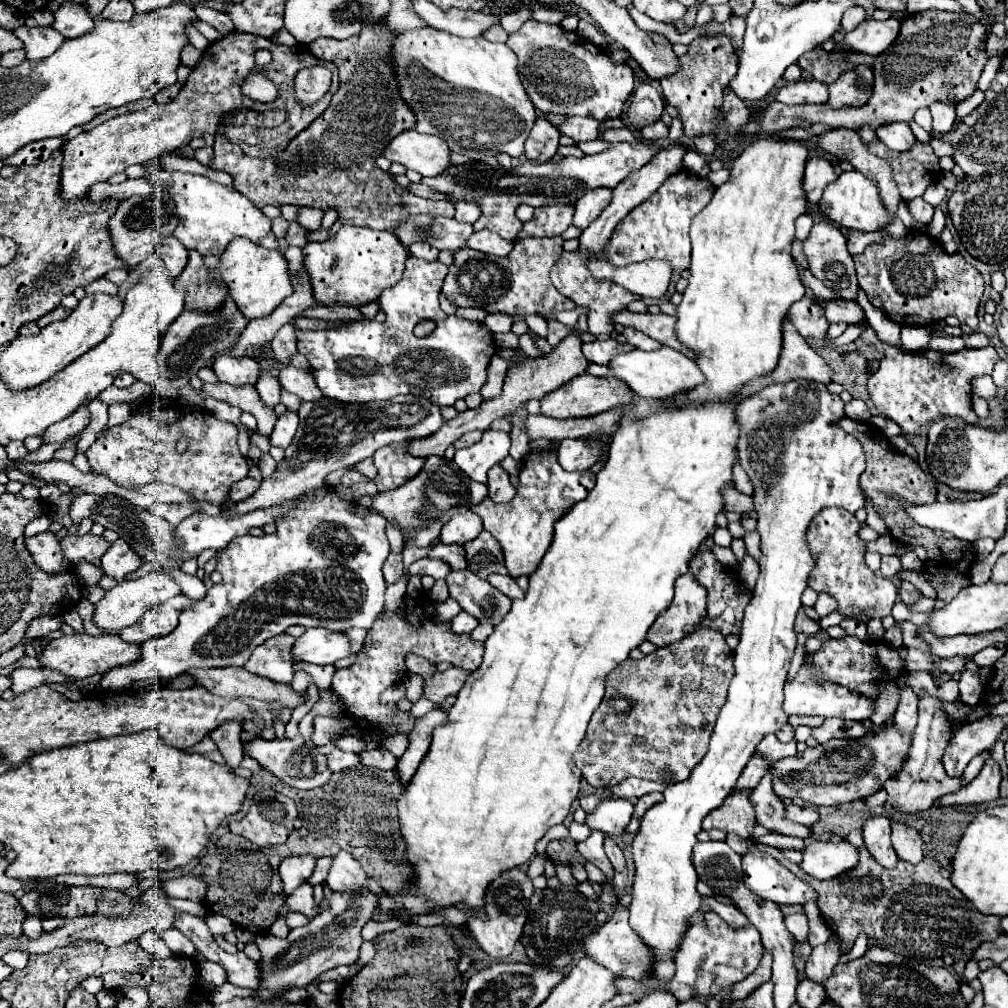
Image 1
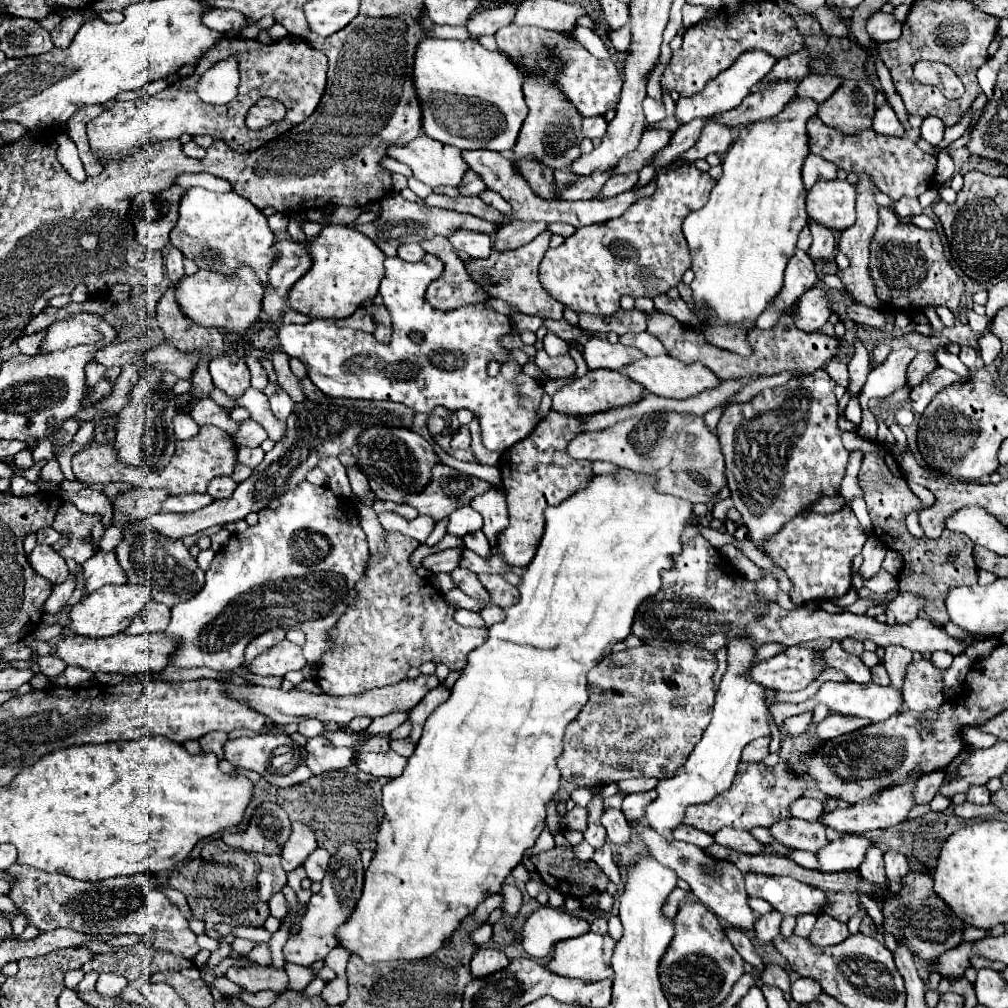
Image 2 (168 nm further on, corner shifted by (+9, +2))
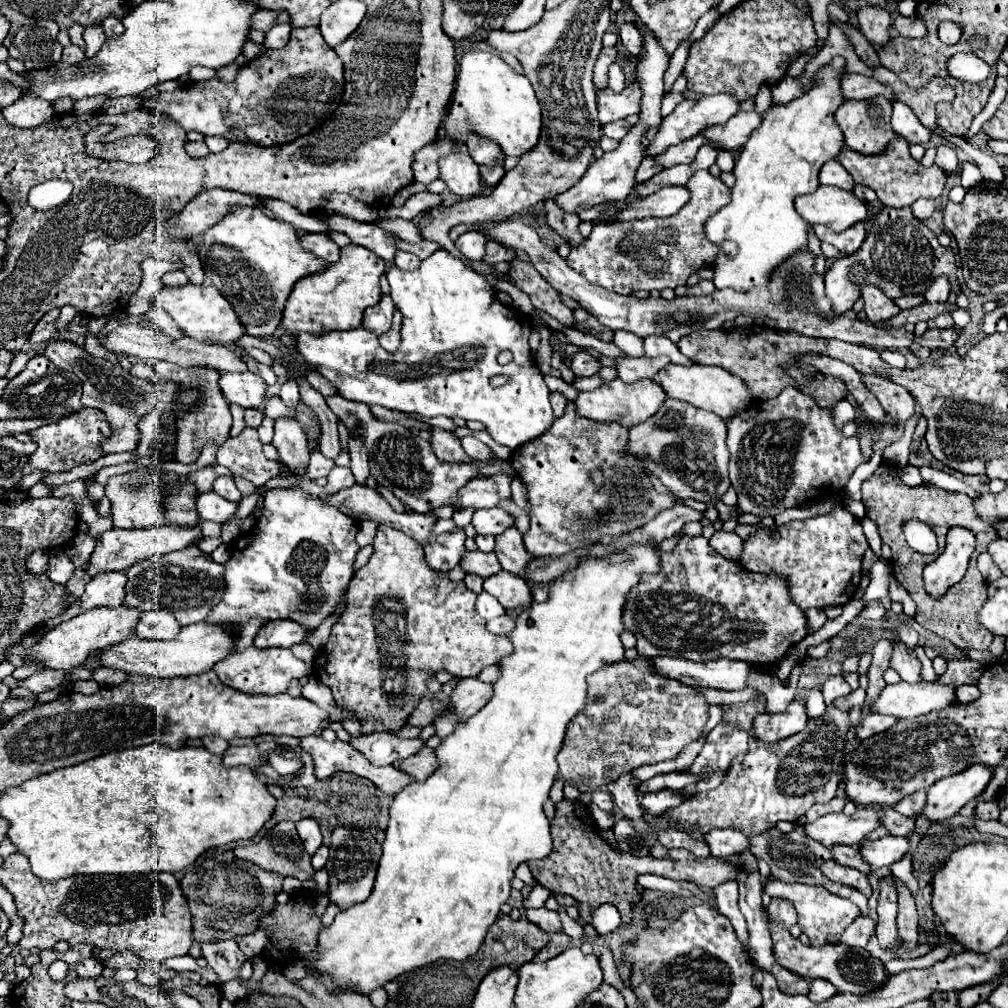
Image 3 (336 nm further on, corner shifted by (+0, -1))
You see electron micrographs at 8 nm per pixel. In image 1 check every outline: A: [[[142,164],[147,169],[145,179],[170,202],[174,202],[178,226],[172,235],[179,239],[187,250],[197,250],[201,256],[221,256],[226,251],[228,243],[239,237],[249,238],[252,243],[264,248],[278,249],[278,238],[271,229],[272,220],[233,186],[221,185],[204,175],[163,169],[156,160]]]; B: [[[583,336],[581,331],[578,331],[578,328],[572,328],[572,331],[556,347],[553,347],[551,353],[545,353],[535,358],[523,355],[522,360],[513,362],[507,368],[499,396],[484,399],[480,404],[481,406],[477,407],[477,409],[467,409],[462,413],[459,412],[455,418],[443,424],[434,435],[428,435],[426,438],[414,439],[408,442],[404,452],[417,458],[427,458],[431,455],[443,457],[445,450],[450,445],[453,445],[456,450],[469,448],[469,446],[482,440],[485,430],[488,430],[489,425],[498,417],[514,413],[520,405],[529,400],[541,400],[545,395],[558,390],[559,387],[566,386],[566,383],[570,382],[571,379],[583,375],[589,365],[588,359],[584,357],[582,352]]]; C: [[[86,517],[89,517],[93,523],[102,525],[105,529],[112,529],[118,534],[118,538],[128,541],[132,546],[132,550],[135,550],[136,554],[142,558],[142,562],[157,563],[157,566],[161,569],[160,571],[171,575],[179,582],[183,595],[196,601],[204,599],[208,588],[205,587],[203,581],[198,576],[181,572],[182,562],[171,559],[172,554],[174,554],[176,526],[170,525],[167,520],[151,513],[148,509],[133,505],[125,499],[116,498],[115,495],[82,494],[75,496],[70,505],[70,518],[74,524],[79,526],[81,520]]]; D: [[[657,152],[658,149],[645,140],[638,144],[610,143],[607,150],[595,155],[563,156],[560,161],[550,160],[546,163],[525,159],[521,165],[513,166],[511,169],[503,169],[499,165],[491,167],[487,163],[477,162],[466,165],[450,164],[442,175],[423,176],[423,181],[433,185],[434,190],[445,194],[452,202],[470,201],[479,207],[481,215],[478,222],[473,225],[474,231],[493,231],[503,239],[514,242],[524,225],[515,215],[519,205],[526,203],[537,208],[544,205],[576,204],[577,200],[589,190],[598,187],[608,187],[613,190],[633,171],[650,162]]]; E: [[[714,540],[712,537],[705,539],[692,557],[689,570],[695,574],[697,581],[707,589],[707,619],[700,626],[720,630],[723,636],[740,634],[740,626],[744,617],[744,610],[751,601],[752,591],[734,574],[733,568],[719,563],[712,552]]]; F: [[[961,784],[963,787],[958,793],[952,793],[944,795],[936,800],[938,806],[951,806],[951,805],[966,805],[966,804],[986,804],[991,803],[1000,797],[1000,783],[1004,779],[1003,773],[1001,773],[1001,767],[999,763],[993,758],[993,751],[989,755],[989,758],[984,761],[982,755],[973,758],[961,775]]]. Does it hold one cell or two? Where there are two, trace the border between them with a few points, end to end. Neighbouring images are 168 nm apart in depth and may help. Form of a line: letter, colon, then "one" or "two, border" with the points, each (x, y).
A: one
B: two, border (483, 432), (479, 429), (470, 430), (459, 436), (451, 444)
C: one
D: one
E: one
F: two, border (984, 761), (979, 772), (963, 787)

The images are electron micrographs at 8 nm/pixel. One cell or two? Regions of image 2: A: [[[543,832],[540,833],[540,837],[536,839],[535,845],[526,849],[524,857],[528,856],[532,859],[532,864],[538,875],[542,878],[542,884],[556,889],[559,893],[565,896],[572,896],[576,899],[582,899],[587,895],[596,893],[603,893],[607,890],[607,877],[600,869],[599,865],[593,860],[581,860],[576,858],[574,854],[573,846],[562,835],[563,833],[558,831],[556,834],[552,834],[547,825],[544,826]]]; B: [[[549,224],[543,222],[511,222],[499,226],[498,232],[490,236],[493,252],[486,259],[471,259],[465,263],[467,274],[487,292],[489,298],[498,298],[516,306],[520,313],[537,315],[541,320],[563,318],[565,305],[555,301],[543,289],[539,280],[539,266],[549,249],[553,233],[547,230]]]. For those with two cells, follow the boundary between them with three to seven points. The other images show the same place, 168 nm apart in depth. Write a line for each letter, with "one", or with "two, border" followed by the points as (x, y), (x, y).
A: two, border (554, 834), (554, 846), (535, 854), (531, 858)
B: two, border (546, 230), (516, 248), (493, 251)

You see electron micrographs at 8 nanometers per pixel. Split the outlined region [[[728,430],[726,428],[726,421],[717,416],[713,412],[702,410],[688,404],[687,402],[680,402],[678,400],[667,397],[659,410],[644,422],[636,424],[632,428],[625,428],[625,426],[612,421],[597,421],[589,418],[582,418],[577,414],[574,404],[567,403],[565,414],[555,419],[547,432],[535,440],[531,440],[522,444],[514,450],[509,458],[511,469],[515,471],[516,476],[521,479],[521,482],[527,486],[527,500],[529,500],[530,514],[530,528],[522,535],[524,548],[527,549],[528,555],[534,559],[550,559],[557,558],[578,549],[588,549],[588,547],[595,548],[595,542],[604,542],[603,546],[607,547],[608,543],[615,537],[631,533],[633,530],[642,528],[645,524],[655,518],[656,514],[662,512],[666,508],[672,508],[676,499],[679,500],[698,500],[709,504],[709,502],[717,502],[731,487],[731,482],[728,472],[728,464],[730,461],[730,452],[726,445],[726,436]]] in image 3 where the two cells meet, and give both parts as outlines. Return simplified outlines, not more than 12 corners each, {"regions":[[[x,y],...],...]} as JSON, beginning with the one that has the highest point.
{"regions":[[[667,397],[624,455],[676,499],[731,487],[725,419]],[[574,404],[509,458],[534,559],[674,506],[628,429]]]}

